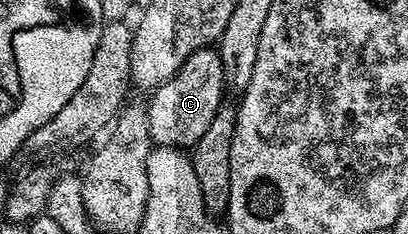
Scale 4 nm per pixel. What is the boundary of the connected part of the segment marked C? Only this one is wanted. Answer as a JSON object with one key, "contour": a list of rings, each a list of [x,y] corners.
{"contour":[[[208,47],[189,55],[189,59],[185,59],[185,63],[173,77],[150,94],[147,122],[152,142],[156,146],[194,147],[201,135],[205,135],[209,123],[213,123],[213,115],[224,100],[223,89],[225,90],[225,78],[218,52]]]}

